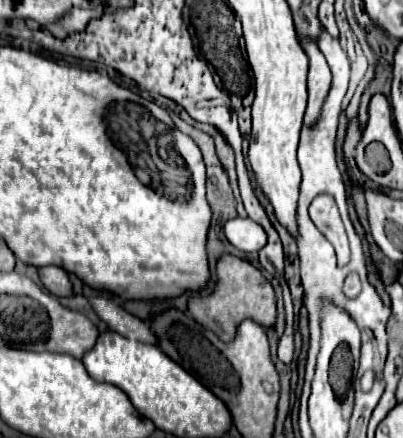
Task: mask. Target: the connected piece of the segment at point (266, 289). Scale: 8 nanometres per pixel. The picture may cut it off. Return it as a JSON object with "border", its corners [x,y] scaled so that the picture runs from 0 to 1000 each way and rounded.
{"border":[[[548,582],[538,591],[538,646],[519,678],[479,674],[464,683],[464,705],[479,719],[479,728],[499,733],[504,747],[519,747],[533,756],[553,779],[578,774],[588,742],[603,728],[628,728],[653,747],[667,747],[682,737],[682,664],[672,646],[648,628],[638,610],[628,610],[613,591],[583,587],[583,582]]]}

